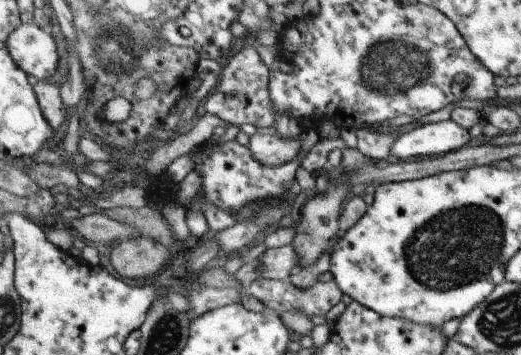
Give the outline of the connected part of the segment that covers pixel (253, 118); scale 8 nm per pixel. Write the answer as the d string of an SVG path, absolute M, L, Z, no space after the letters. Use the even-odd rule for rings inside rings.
M254 44L245 45L220 73L214 93L203 100L203 111L218 116L236 127L251 124L257 128L272 127L278 120L275 102L271 100L270 68L264 63Z

